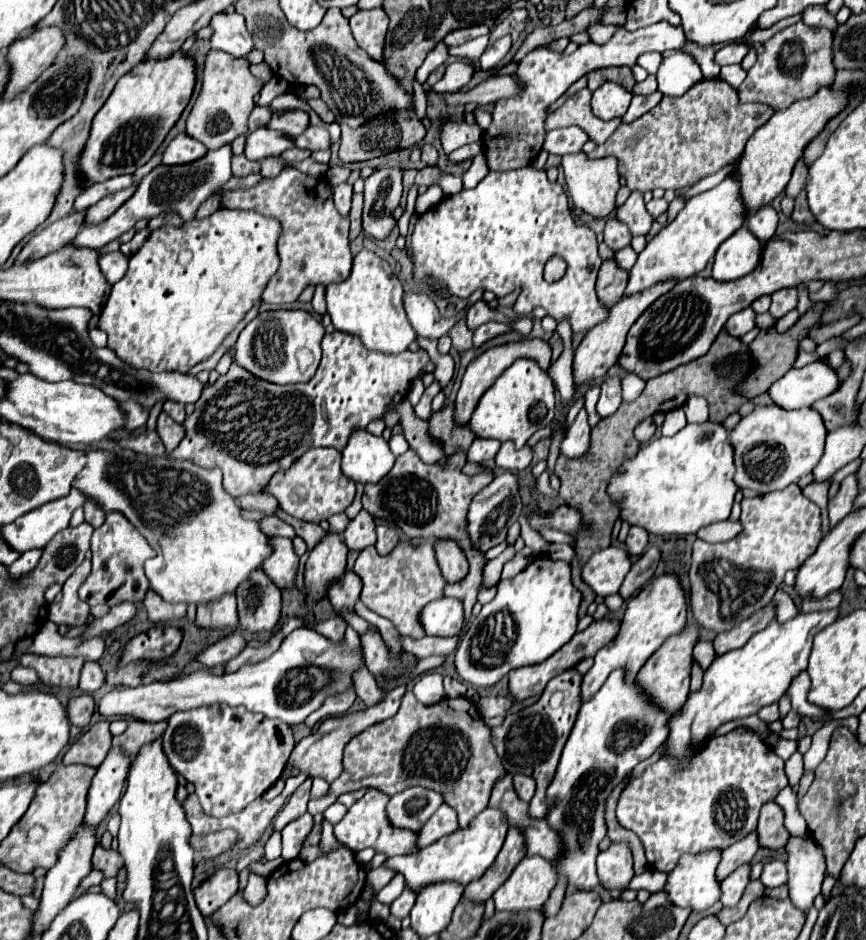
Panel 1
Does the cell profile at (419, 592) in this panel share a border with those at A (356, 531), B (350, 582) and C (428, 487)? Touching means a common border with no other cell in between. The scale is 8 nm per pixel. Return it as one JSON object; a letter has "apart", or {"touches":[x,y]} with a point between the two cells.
{"A":{"touches":[366,546]},"B":{"touches":[361,582]},"C":{"touches":[420,539]}}

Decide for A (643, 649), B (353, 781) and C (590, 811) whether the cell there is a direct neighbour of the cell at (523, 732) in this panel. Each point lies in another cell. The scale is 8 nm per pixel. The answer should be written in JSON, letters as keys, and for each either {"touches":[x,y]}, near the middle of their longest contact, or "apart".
{"A":{"touches":[580,689]},"B":{"touches":[497,752]},"C":{"touches":[558,761]}}

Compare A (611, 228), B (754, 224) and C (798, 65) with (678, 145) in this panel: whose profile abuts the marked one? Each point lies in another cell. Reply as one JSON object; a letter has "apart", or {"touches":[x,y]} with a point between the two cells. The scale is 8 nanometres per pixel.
{"A":"apart","B":"apart","C":{"touches":[753,102]}}

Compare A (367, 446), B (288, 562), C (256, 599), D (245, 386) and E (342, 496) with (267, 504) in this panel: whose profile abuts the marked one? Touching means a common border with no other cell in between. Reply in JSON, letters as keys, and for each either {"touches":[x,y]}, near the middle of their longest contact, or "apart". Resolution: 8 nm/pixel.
{"A":"apart","B":"apart","C":"apart","D":{"touches":[249,493]},"E":{"touches":[273,496]}}

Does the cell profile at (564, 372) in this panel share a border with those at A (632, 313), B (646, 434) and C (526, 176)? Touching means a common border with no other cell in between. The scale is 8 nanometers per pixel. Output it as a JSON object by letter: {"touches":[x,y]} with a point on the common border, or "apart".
{"A":{"touches":[571,368]},"B":"apart","C":{"touches":[568,324]}}

